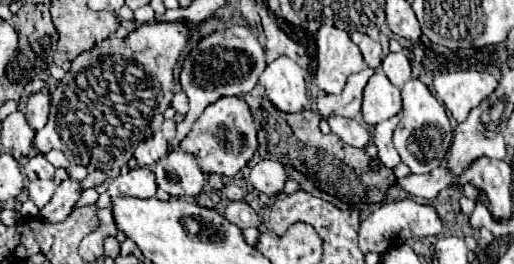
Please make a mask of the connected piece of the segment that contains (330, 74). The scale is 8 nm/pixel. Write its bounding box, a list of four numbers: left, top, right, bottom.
[314,26,366,94]

